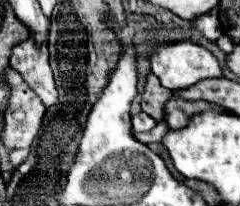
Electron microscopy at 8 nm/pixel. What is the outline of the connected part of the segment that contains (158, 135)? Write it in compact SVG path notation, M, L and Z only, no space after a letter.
M156 123L156 127L152 129L152 131L148 131L148 133L134 133L132 131L132 135L140 141L140 143L154 143L154 141L160 141L164 135L166 135L166 131L168 131L168 125L164 125L164 123Z

